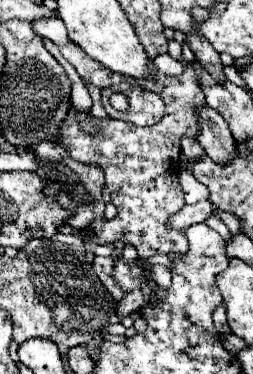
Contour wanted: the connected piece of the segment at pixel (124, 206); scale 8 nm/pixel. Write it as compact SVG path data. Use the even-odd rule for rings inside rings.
M150 64L150 78L138 80L136 84L156 92L166 102L164 118L150 126L140 128L120 120L98 120L90 118L86 112L72 110L68 120L60 132L62 148L80 162L94 162L106 174L106 188L112 194L112 204L118 208L116 218L110 222L96 222L90 228L96 232L96 238L102 244L114 244L116 240L130 244L136 248L140 258L166 254L176 256L176 252L184 252L188 240L184 240L184 232L176 232L166 226L168 216L178 212L184 206L182 186L178 182L180 170L180 138L190 136L196 138L198 120L194 114L196 104L204 102L202 88L196 84L196 70L186 66L180 76L166 76L154 64ZM78 120L92 120L100 126L100 134L90 136L84 134L78 126Z

